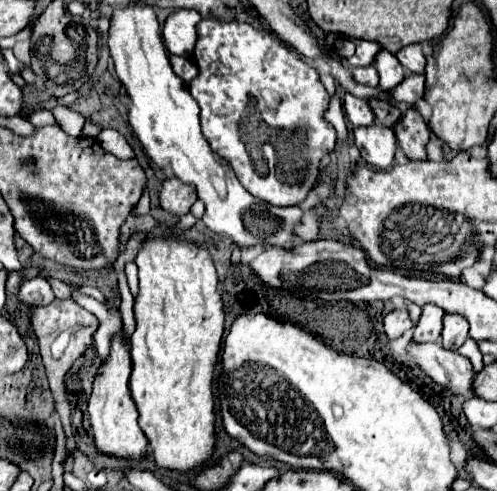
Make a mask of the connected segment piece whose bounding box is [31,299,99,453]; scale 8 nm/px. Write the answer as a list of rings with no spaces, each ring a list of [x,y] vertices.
[[[55,299],[53,303],[49,303],[47,307],[31,307],[31,315],[33,315],[33,331],[39,339],[39,347],[41,347],[41,357],[45,363],[45,371],[47,371],[47,379],[49,379],[49,389],[55,401],[55,409],[61,415],[65,433],[67,433],[67,449],[69,453],[73,453],[75,449],[75,437],[71,431],[71,409],[69,409],[69,401],[67,401],[67,393],[65,393],[65,375],[69,373],[71,365],[87,351],[87,347],[93,341],[93,333],[97,331],[99,321],[95,319],[93,313],[85,311],[83,307],[79,307],[73,299],[67,301],[59,301]]]

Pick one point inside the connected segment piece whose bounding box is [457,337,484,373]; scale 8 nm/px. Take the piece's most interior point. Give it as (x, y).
(469, 349)

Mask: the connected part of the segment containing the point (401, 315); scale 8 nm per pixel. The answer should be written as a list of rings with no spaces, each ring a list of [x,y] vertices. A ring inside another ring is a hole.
[[[405,307],[401,309],[393,309],[391,313],[385,315],[385,333],[389,339],[397,339],[401,337],[407,329],[411,329],[413,323],[411,323],[411,317],[409,317],[409,311]]]

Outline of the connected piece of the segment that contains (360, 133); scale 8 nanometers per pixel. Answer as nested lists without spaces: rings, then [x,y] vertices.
[[[375,123],[371,127],[357,127],[355,133],[355,145],[361,151],[361,157],[377,167],[377,169],[389,169],[393,167],[395,151],[397,151],[397,139],[393,129],[383,127],[381,123]]]

